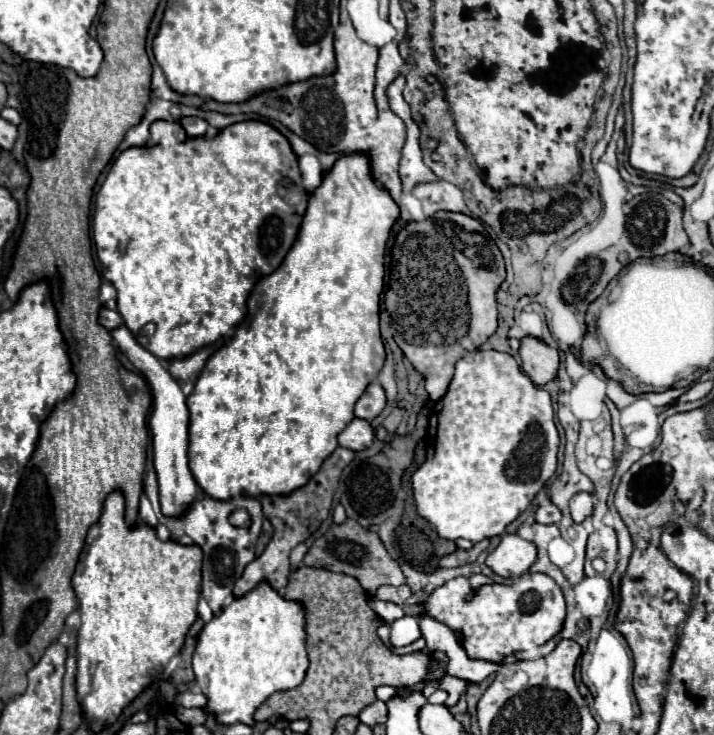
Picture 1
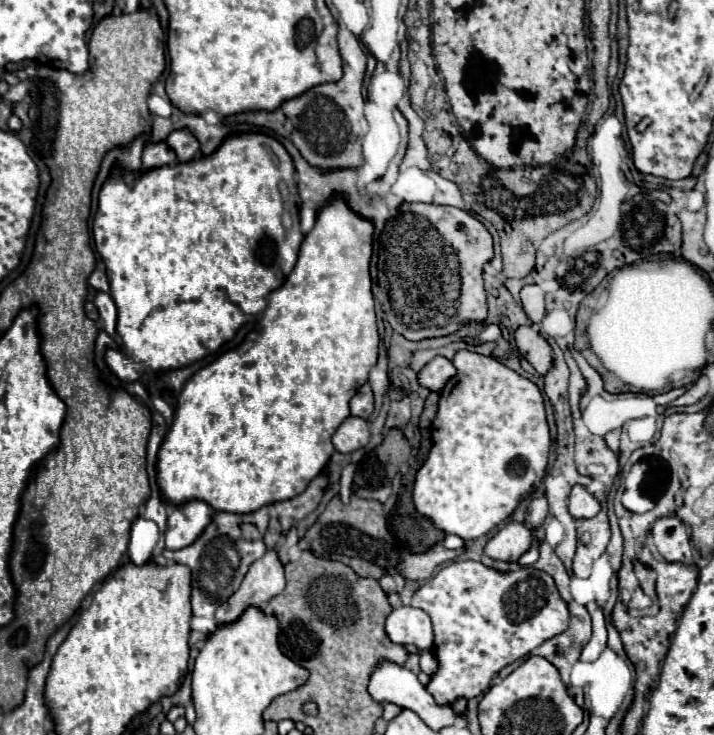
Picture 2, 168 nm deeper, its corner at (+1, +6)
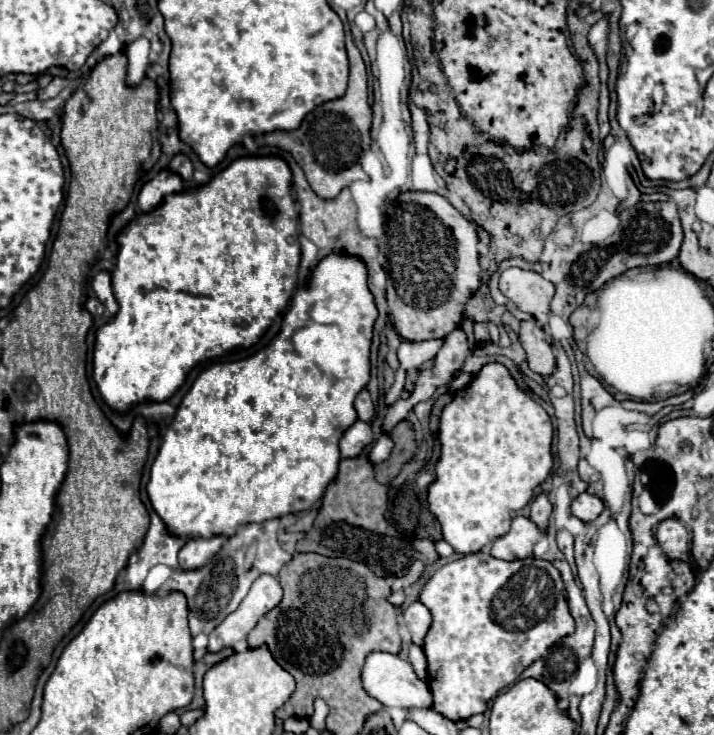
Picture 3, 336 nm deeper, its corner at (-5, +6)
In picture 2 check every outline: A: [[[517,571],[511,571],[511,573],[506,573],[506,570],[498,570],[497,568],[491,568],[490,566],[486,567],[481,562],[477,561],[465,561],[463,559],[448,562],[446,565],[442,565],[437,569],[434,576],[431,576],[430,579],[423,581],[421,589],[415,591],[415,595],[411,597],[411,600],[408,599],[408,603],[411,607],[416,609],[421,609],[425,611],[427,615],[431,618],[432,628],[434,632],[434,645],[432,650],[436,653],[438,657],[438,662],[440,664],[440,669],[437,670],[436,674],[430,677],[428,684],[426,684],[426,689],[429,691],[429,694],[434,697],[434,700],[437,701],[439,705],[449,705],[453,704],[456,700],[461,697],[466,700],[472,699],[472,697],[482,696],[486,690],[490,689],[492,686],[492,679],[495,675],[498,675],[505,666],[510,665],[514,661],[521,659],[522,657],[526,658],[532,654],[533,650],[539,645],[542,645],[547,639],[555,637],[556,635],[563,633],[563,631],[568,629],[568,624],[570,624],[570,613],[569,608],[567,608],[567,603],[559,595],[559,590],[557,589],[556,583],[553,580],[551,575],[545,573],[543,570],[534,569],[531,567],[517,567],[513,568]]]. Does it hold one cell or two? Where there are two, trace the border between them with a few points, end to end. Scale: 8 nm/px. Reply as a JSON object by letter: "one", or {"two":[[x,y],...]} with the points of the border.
{"A":"one"}

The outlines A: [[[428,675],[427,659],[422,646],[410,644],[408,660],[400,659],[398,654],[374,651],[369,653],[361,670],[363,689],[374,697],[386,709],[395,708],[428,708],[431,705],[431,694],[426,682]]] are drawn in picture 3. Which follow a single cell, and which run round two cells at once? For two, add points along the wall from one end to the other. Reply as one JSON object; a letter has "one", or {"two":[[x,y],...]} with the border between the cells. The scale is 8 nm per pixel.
{"A":{"two":[[408,660],[414,672],[425,681]]}}

